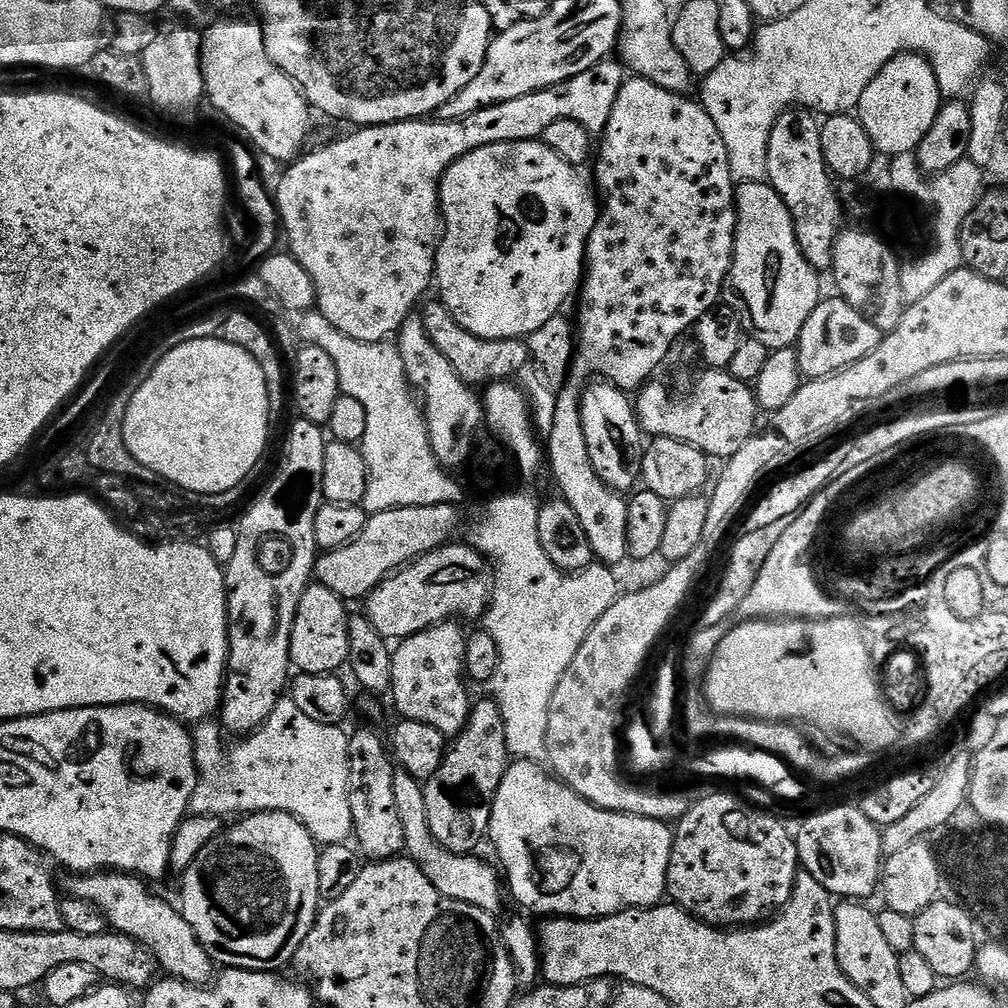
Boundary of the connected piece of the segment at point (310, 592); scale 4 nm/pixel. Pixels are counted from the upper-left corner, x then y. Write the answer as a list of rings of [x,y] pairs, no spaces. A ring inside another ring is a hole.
[[[319,582],[309,584],[298,602],[294,626],[290,634],[291,667],[297,673],[339,673],[348,662],[350,634],[348,633],[349,605],[334,590]]]

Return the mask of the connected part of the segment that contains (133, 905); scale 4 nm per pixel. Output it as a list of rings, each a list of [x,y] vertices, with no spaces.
[[[105,870],[76,874],[71,879],[66,889],[67,895],[77,896],[98,906],[98,910],[102,910],[102,914],[108,919],[109,929],[142,942],[142,946],[146,946],[154,954],[157,965],[163,971],[164,968],[168,971],[165,973],[171,979],[201,986],[207,985],[213,979],[214,962],[202,942],[198,942],[183,911],[175,903],[167,904],[162,897],[155,896],[141,877],[129,876],[127,872]]]

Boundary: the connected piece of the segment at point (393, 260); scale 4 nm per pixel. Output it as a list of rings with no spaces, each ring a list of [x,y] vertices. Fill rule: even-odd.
[[[609,58],[590,66],[582,74],[570,78],[561,84],[555,84],[549,88],[543,88],[537,92],[526,94],[522,98],[514,98],[510,102],[498,102],[494,106],[486,106],[474,114],[470,114],[464,120],[442,120],[439,118],[417,118],[415,120],[399,120],[397,124],[373,124],[371,126],[360,126],[349,136],[336,140],[333,144],[324,144],[313,152],[305,151],[295,162],[289,163],[280,180],[280,185],[274,188],[274,199],[279,223],[282,232],[288,235],[287,251],[306,269],[306,274],[314,278],[314,290],[316,291],[316,302],[318,311],[326,319],[338,326],[342,334],[354,338],[358,342],[370,342],[379,344],[395,337],[399,333],[402,322],[406,322],[408,316],[417,311],[418,305],[425,299],[424,291],[434,284],[436,274],[436,247],[440,245],[442,235],[442,213],[440,210],[440,179],[446,174],[446,170],[454,162],[458,162],[466,154],[478,150],[482,146],[491,144],[505,144],[521,139],[522,134],[543,134],[546,126],[550,126],[559,120],[573,120],[578,122],[593,138],[604,135],[606,122],[610,122],[610,110],[614,110],[614,102],[618,98],[618,90],[622,90],[626,79],[626,69],[619,59]]]

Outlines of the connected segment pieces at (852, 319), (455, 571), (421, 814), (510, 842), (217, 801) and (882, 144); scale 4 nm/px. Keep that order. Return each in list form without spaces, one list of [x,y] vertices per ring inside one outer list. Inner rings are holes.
[[[843,298],[835,299],[821,299],[814,314],[806,318],[806,326],[802,326],[802,334],[796,339],[794,347],[804,380],[817,380],[840,372],[846,366],[866,358],[866,354],[880,345],[882,333],[877,330],[875,319],[868,317],[867,320],[861,309],[848,304]]]
[[[449,542],[442,548],[435,548],[433,552],[427,552],[411,564],[404,565],[398,572],[392,573],[381,582],[368,597],[366,597],[366,614],[370,622],[374,622],[374,630],[382,634],[389,642],[399,642],[408,636],[418,634],[427,628],[433,628],[435,624],[443,624],[456,618],[456,615],[465,616],[472,620],[483,617],[492,603],[492,586],[494,573],[488,557],[476,551],[467,543]]]
[[[397,771],[394,778],[394,802],[398,802],[398,814],[402,818],[402,830],[404,831],[404,852],[409,860],[412,860],[422,870],[422,874],[426,874],[426,878],[430,878],[430,882],[434,886],[434,890],[438,890],[438,894],[442,894],[446,898],[454,898],[458,902],[466,902],[470,906],[478,906],[484,912],[493,914],[499,913],[500,908],[500,888],[502,892],[502,880],[496,877],[497,869],[487,864],[484,860],[479,860],[479,855],[454,854],[450,850],[446,850],[435,838],[432,837],[430,830],[430,822],[426,818],[426,802],[424,801],[424,785],[421,781],[416,780],[408,772]]]
[[[516,760],[509,763],[506,774],[500,783],[500,789],[492,803],[492,817],[488,823],[488,836],[490,844],[496,847],[500,855],[499,867],[508,871],[506,876],[506,888],[512,891],[512,896],[524,908],[537,912],[540,918],[571,918],[573,920],[597,920],[603,916],[613,916],[619,912],[625,912],[628,908],[654,908],[665,899],[668,891],[668,867],[670,866],[670,854],[672,853],[672,842],[674,832],[669,825],[651,820],[650,818],[638,818],[630,814],[618,814],[607,812],[598,806],[594,806],[588,800],[584,800],[575,790],[568,787],[563,780],[555,775],[543,772],[539,763],[531,760]]]
[[[281,698],[278,706],[270,714],[270,718],[266,718],[264,725],[256,732],[251,732],[249,736],[237,739],[236,744],[232,744],[229,748],[224,748],[224,736],[221,725],[216,722],[200,722],[195,725],[194,739],[196,742],[196,769],[200,777],[196,783],[196,789],[192,795],[192,803],[190,812],[193,816],[219,816],[228,818],[231,812],[240,812],[236,814],[251,814],[253,812],[285,812],[294,818],[298,818],[298,822],[302,822],[306,826],[306,830],[315,838],[317,845],[325,844],[342,844],[345,843],[353,835],[352,815],[350,814],[350,794],[348,793],[348,737],[347,731],[343,732],[343,727],[334,724],[323,724],[322,722],[313,722],[309,716],[302,714],[302,710],[298,710],[298,706],[294,706],[291,698]]]
[[[901,52],[882,68],[870,86],[866,86],[854,112],[870,134],[877,153],[893,158],[907,152],[915,153],[930,126],[934,126],[934,118],[938,118],[941,107],[940,87],[932,63],[916,52]]]

